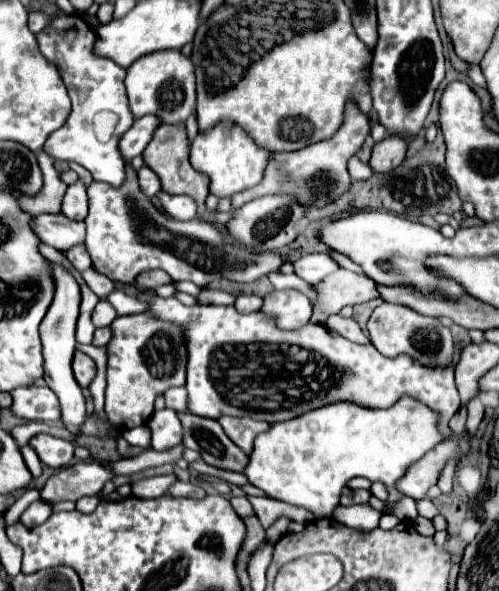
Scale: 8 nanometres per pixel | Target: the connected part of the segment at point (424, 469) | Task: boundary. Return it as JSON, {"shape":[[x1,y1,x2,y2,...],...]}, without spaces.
{"shape":[[464,432,462,436,452,436,450,440,444,440,438,446,434,446,432,450,428,450,420,458,420,462,410,464,410,468,406,470,406,474,396,482,396,488,404,496,410,496,414,500,426,498,426,492,428,492,430,486,436,484,438,474,440,474,444,462,460,452,458,446,460,446,462,438,468,438,468,434]]}

